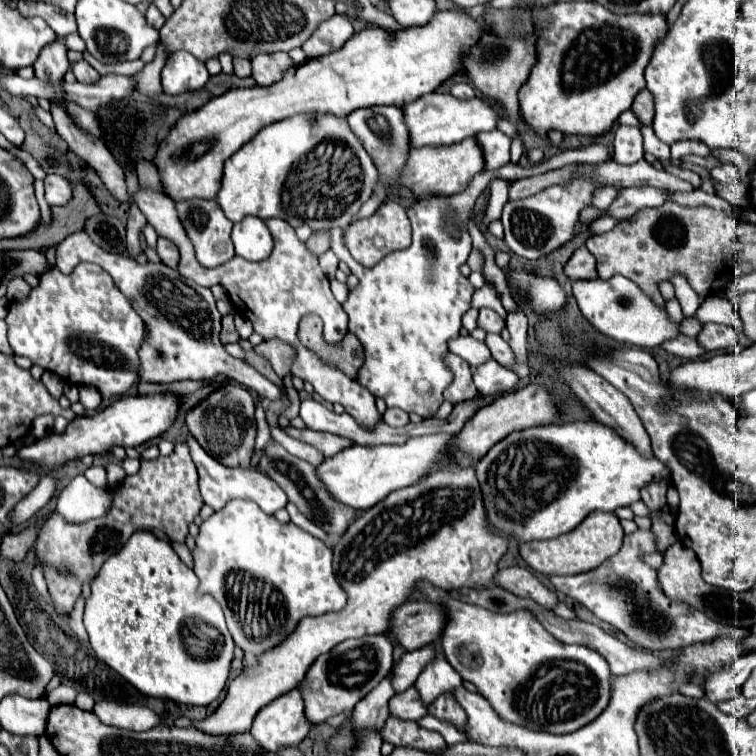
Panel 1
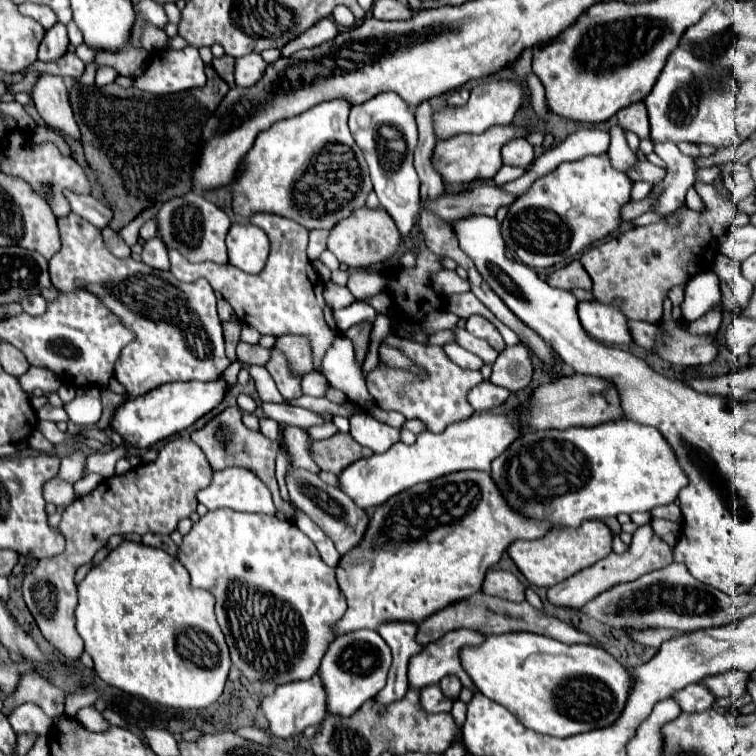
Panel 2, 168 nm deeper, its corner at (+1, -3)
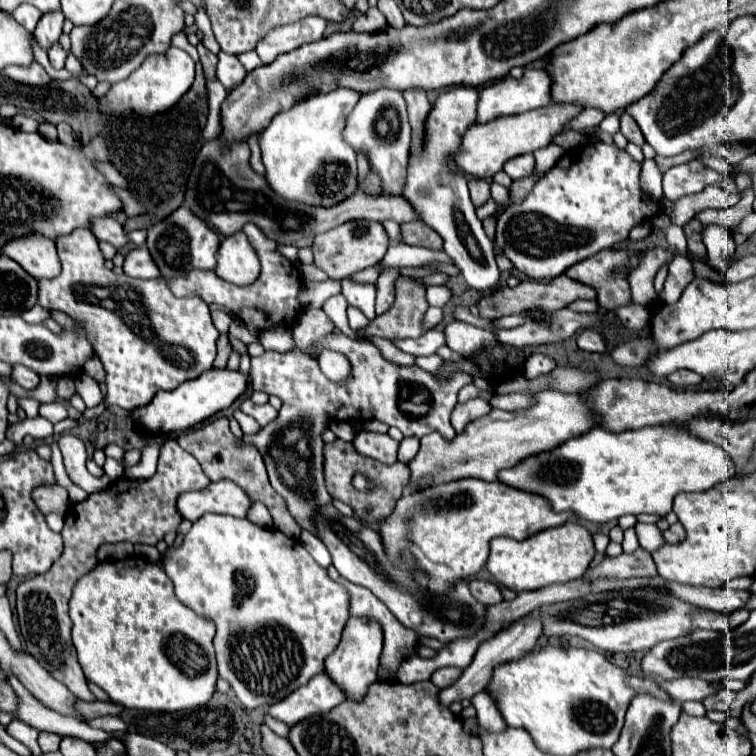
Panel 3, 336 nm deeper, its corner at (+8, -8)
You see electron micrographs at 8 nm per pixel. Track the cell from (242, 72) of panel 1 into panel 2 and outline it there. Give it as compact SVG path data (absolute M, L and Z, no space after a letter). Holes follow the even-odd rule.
M224 55L224 57L220 57L220 59L214 59L214 63L212 63L212 67L216 69L216 73L218 73L230 87L236 85L236 83L234 83L234 61L236 61L236 59Z

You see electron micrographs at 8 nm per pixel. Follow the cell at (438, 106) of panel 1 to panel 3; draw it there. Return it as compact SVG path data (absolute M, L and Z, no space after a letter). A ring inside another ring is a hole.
M525 68L521 78L505 76L497 80L495 84L487 86L479 94L479 110L477 110L477 122L485 124L489 120L495 120L499 116L507 114L523 114L527 110L535 110L541 106L547 106L551 102L551 78L547 70L543 68Z

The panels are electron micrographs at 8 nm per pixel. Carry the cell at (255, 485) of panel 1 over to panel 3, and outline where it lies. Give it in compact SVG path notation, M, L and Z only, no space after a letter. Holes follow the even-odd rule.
M219 480L219 482L211 482L205 490L181 494L177 504L179 504L177 512L181 514L181 518L195 522L205 512L245 518L251 500L235 482Z

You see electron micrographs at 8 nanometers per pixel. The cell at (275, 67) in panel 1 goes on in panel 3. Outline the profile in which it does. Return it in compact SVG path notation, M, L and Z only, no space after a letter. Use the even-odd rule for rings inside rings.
M223 50L217 54L219 62L217 62L217 80L225 86L225 88L233 88L237 84L243 82L245 78L245 68L241 66L241 62L237 60L237 56L233 54L225 54Z

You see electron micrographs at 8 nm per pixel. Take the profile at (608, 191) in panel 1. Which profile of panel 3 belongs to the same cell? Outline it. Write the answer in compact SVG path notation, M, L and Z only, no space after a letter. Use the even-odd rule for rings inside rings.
M643 160L643 172L641 172L641 186L643 190L653 196L655 200L661 200L663 194L661 194L661 170L657 166L655 160Z

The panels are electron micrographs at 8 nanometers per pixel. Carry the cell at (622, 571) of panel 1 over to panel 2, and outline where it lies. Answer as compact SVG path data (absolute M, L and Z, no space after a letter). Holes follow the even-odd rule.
M644 629L644 633L628 633L628 637L644 647L654 647L658 649L664 641L680 635L680 631L674 629Z

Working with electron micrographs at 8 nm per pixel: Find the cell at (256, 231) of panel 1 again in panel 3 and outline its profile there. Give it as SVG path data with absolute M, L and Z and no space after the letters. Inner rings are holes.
M243 232L223 238L217 252L217 266L213 270L221 280L247 286L257 280L259 270L259 258Z

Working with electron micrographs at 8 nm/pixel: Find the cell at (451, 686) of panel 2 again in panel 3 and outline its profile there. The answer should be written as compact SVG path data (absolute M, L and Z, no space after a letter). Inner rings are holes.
M449 666L449 668L439 668L433 676L431 676L431 682L435 684L435 686L439 686L439 688L447 688L449 684L453 684L459 676L461 676L461 668L453 668L453 666Z

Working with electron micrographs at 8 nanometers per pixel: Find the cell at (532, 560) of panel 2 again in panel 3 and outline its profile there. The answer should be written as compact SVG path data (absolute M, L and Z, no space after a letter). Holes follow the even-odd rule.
M567 522L557 528L541 530L541 534L533 534L521 542L511 538L495 538L491 542L487 570L499 584L513 592L539 590L549 584L581 578L587 572L593 556L595 548L591 532L577 522Z

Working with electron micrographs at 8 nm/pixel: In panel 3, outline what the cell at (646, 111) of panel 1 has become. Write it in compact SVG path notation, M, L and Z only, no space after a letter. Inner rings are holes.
M627 112L621 116L621 132L623 132L623 136L625 136L629 142L633 142L633 144L637 144L637 146L643 146L643 144L645 144L645 138L643 138L637 122L633 122L633 118L631 118Z

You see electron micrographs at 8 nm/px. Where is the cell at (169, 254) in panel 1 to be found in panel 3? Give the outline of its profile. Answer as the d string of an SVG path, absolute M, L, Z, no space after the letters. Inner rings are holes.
M133 248L123 262L123 272L131 278L141 278L141 280L149 280L149 278L157 278L159 270L149 254L149 250L143 248Z

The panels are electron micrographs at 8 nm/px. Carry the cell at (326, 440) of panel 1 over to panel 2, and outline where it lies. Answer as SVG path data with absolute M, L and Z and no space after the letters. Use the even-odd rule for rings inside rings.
M334 433L328 439L310 443L310 453L320 469L332 471L334 475L338 475L340 469L344 469L352 461L362 459L364 455L372 455L372 451L356 443L350 433Z

